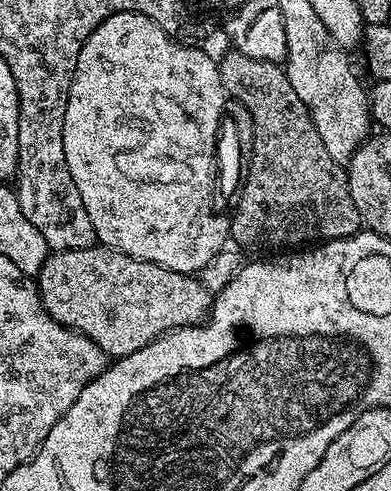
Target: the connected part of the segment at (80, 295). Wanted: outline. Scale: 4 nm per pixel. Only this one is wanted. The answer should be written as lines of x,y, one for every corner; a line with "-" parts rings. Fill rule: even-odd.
100,243
85,249
52,252
39,271
37,286
46,311
54,320
73,328
82,335
89,336
113,359
135,353
137,349
151,344
153,340
159,339
168,331
194,326
202,320
207,305
206,301
204,303
201,300
207,292
196,276
179,274
156,263
131,258
119,250
113,250
112,247
106,247

